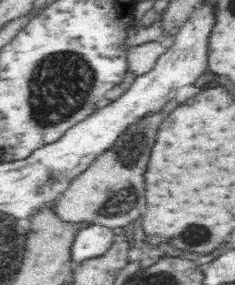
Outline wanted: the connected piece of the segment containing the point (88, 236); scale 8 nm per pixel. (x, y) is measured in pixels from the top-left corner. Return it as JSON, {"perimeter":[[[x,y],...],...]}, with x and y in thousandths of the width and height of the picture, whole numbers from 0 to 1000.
{"perimeter":[[[417,782],[370,786],[323,828],[306,870],[311,912],[345,923],[443,898],[477,870],[489,832],[481,800]]]}

